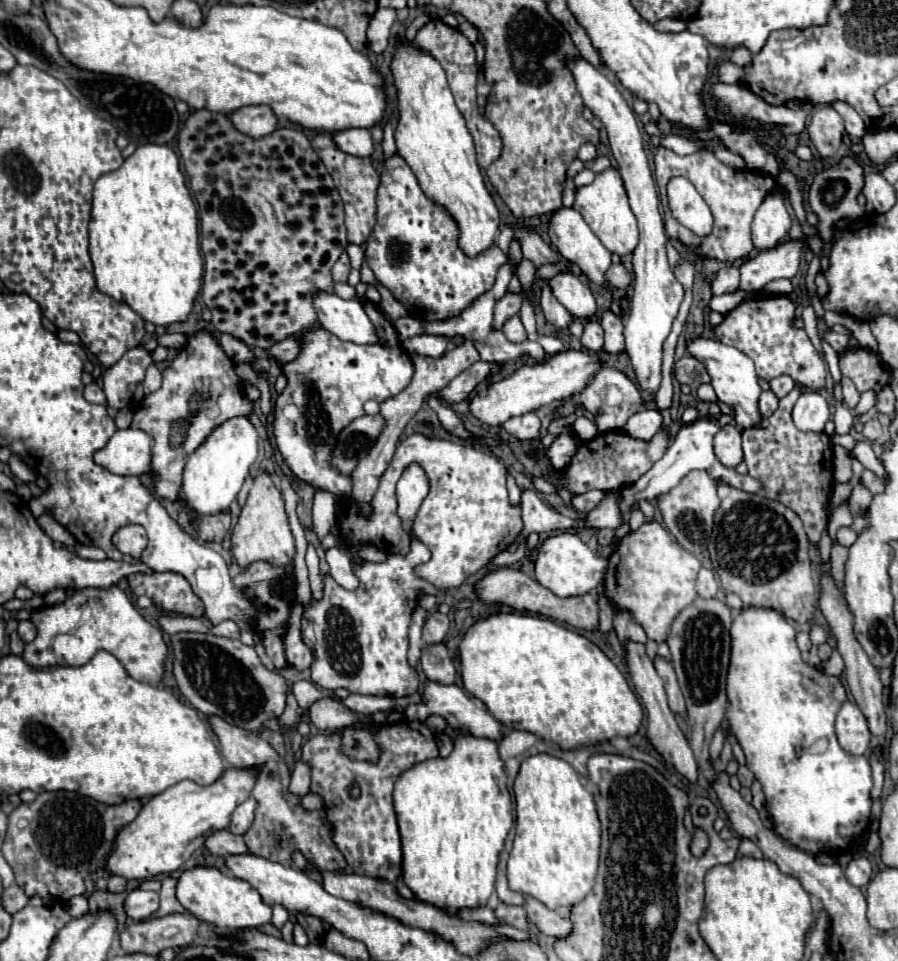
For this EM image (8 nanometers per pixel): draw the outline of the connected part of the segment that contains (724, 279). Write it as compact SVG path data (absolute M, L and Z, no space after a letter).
M733 266L725 267L711 281L713 295L721 295L727 291L735 291L739 287L739 269Z

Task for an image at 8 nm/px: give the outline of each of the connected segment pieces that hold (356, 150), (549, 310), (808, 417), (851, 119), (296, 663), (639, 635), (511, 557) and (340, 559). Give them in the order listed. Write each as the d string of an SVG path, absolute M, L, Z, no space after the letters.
M345 129L333 135L335 145L355 157L369 157L373 153L373 141L371 141L371 131L367 129Z
M543 285L541 287L541 309L545 313L545 319L555 325L557 329L563 329L567 331L569 325L575 321L573 315L555 299L553 291L551 291L551 285Z
M803 391L793 407L793 421L799 431L823 431L829 417L829 405L817 391Z
M836 101L832 106L843 116L846 133L861 139L865 135L865 124L853 107L842 101Z
M293 603L287 635L285 635L285 651L287 651L289 665L299 671L307 669L313 661L313 651L303 643L303 637L301 637L301 621L303 621L303 605Z
M615 611L615 615L613 615L613 625L615 625L617 639L619 639L619 643L623 643L625 651L627 651L627 643L643 643L643 645L647 643L645 631L631 621L629 613Z
M523 543L523 545L519 545L519 549L515 551L515 553L509 553L509 551L501 551L491 563L495 565L495 567L507 567L507 565L513 565L513 563L517 563L521 557L525 557L525 553L527 553L527 545Z
M333 547L329 549L327 553L327 563L331 567L331 577L345 589L349 591L355 591L355 587L359 587L359 579L353 571L353 563L351 563L351 557L347 557L339 547Z

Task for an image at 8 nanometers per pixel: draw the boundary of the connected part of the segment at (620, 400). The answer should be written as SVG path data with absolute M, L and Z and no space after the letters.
M601 367L599 371L593 373L587 387L581 393L577 393L577 399L583 403L583 407L587 411L597 413L595 423L597 423L600 434L607 433L607 431L621 431L623 425L627 423L627 419L643 407L641 391L635 387L635 383L627 375L623 375L621 371L607 369L607 367Z

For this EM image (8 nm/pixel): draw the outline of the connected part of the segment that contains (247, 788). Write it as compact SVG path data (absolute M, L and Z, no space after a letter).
M229 767L223 777L209 787L197 785L195 781L181 781L151 797L141 807L135 821L119 831L115 851L111 851L107 857L105 871L139 881L177 871L193 855L193 851L203 845L207 835L229 825L229 815L235 811L235 807L251 797L255 775L255 769Z

